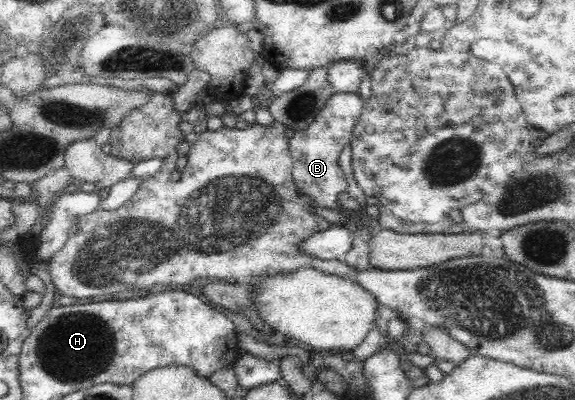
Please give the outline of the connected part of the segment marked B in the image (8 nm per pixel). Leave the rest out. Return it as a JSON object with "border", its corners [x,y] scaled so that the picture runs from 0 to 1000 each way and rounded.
{"border":[[[579,233],[548,300],[534,320],[513,328],[501,350],[513,465],[518,480],[544,495],[551,515],[595,523],[586,490],[603,478],[603,448],[590,415],[590,388],[597,368],[609,358],[631,268],[633,255],[623,233]]]}

